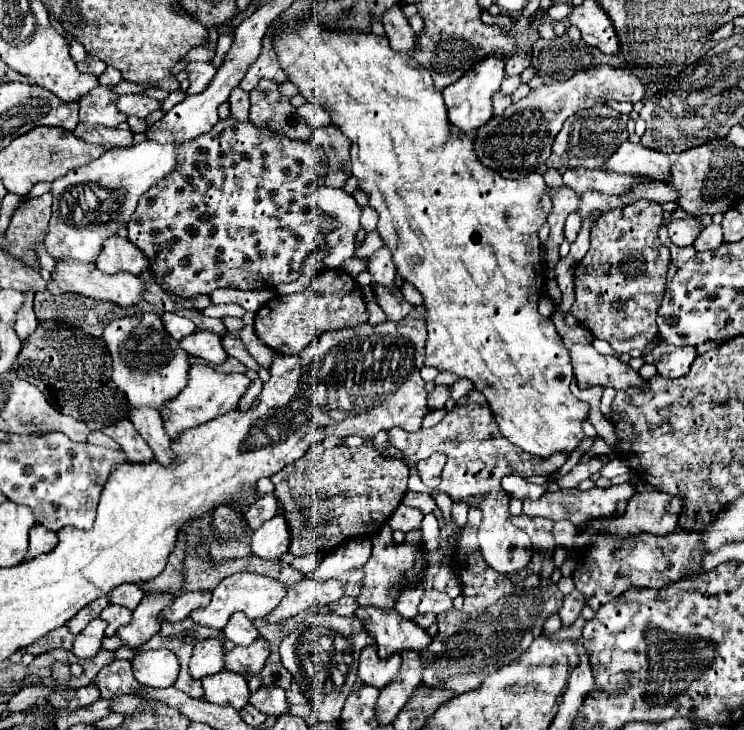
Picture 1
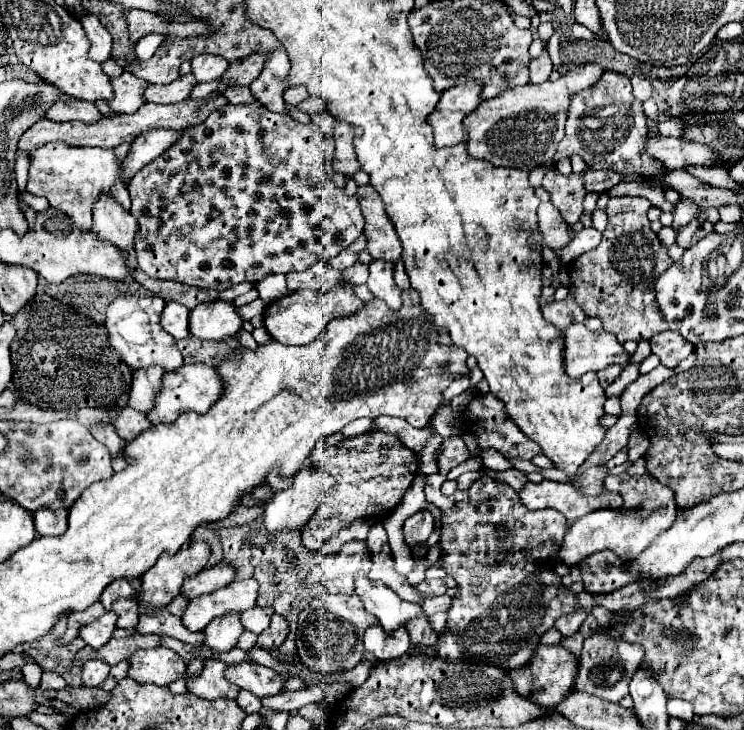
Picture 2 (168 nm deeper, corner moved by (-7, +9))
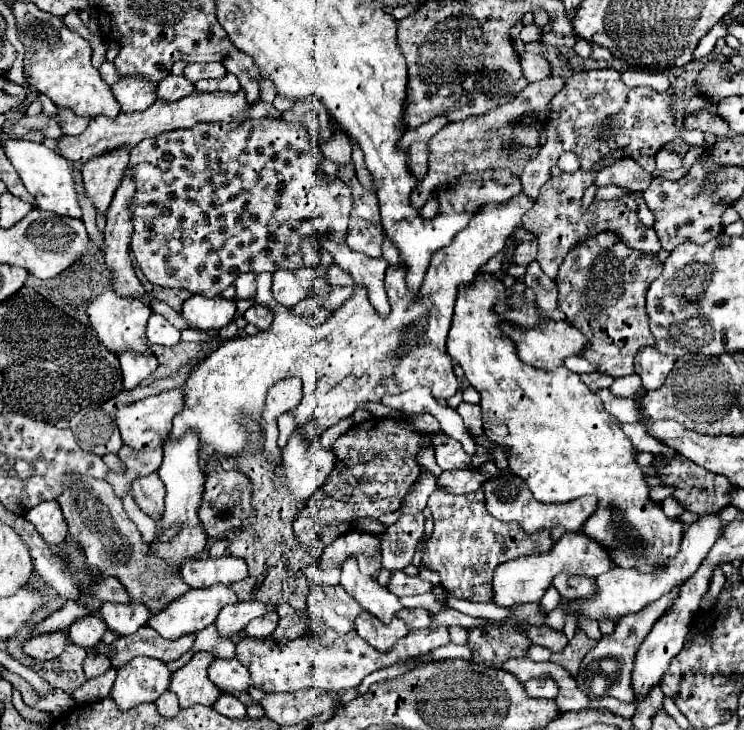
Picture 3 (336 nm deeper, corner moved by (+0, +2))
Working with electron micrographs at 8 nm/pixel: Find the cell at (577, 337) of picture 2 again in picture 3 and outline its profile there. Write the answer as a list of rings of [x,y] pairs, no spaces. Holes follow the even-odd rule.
[[[544,320],[540,328],[532,328],[532,330],[524,330],[518,326],[504,326],[506,336],[510,336],[516,342],[518,348],[518,356],[522,362],[540,368],[540,370],[556,370],[560,366],[564,366],[564,360],[568,356],[582,356],[582,352],[586,350],[586,336],[578,330],[572,328],[572,324],[568,322],[554,322],[554,320]]]

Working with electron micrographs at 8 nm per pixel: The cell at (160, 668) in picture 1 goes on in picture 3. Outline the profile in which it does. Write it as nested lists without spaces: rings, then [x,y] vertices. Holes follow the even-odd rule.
[[[136,658],[118,670],[110,696],[120,710],[130,710],[142,702],[154,702],[170,686],[172,672],[162,660]]]

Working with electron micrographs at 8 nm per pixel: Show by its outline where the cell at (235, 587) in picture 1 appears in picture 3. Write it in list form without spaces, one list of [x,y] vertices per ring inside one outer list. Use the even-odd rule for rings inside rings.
[[[216,584],[216,586],[210,586],[210,588],[202,588],[202,590],[188,590],[184,596],[180,596],[178,600],[174,600],[174,604],[170,604],[168,608],[164,608],[162,612],[158,612],[156,616],[150,618],[150,626],[166,640],[176,640],[180,636],[186,636],[186,634],[196,634],[200,630],[204,630],[206,626],[210,626],[220,608],[228,606],[228,604],[236,604],[238,602],[238,596],[224,584]]]

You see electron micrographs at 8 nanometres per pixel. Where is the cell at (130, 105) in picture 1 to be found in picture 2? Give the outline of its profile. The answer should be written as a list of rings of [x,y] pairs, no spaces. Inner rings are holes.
[[[191,73],[181,75],[169,85],[149,85],[145,89],[145,99],[153,101],[153,103],[179,103],[189,97],[189,93],[195,85],[197,85],[197,81]]]

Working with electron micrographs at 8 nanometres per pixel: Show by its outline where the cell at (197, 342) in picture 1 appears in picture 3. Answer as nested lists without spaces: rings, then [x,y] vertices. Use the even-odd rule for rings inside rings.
[[[194,294],[190,300],[184,302],[182,316],[186,318],[190,328],[220,330],[228,326],[236,316],[236,302],[224,300],[222,296],[204,298],[200,294]]]

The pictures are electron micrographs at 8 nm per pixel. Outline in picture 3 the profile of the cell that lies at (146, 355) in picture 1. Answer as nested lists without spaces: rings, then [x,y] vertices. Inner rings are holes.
[[[104,292],[100,294],[96,300],[90,302],[88,306],[88,318],[90,318],[90,324],[92,328],[96,330],[100,342],[112,352],[112,354],[122,354],[124,350],[132,350],[136,354],[146,354],[152,346],[148,344],[148,338],[146,338],[146,322],[150,318],[152,310],[136,300],[136,298],[122,298],[122,296],[116,296],[114,292]]]

